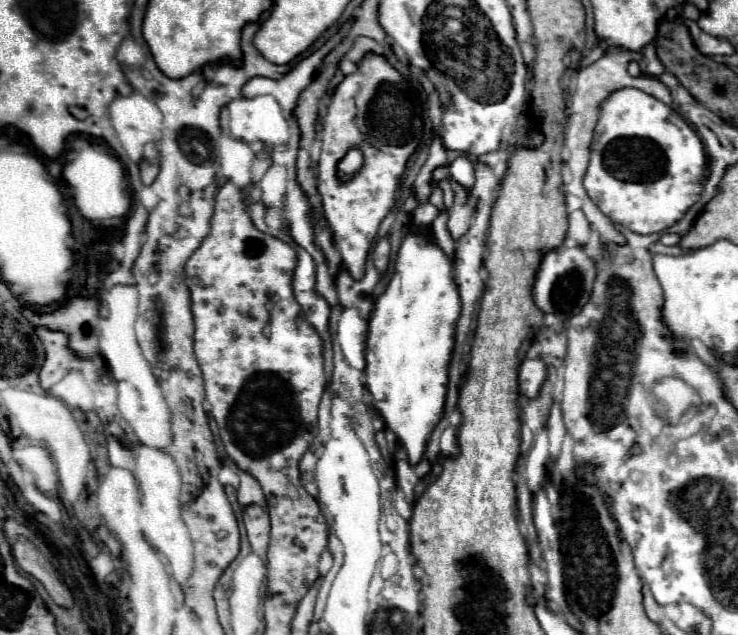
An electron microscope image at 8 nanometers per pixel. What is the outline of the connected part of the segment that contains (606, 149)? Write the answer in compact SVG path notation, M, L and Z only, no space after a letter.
M618 89L600 105L584 189L598 209L632 233L658 233L686 217L708 179L708 155L680 113L640 89Z

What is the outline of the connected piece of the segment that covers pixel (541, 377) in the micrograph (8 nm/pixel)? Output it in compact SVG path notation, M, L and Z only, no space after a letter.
M524 359L518 371L520 393L526 397L538 397L544 381L546 381L546 363L542 359Z

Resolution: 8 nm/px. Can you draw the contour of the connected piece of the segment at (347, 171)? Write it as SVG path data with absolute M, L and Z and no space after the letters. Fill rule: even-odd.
M354 149L338 163L338 173L340 173L340 177L342 179L350 179L358 169L360 169L360 165L362 165L362 155L360 155L360 151L356 149L356 153L354 153Z

